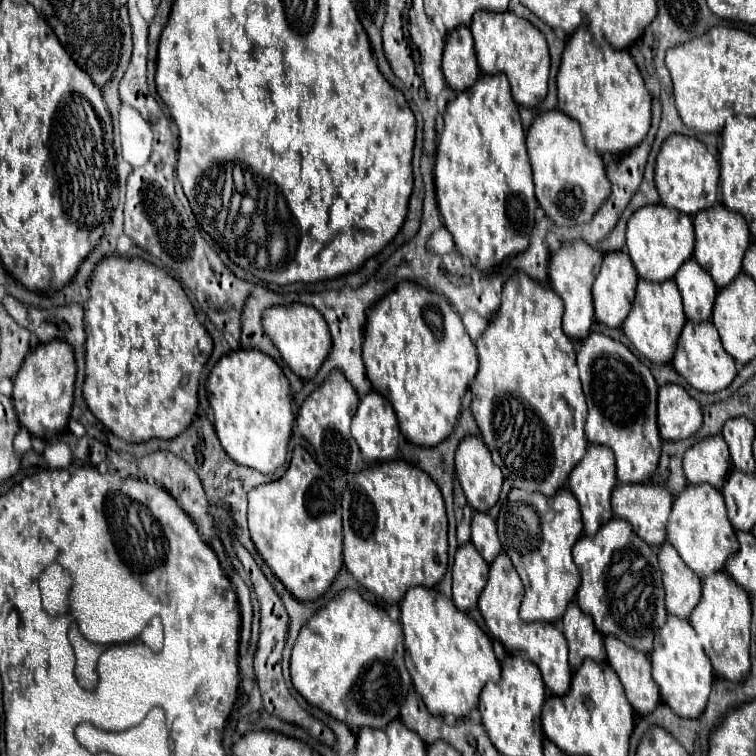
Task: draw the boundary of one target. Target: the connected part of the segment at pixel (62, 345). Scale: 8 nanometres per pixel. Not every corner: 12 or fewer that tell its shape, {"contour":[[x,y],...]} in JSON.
{"contour":[[65,340],[33,348],[13,380],[21,426],[63,432],[77,364]]}

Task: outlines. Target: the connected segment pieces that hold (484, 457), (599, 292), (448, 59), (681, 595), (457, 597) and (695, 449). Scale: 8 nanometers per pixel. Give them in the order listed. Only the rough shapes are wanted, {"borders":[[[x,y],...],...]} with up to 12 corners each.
{"borders":[[[467,436],[455,468],[469,504],[489,512],[503,474],[481,438]],[[627,252],[603,256],[595,320],[621,328],[637,288]],[[467,26],[447,36],[445,82],[467,90],[481,76]],[[669,542],[657,556],[667,612],[689,618],[701,596],[699,576]],[[469,542],[457,550],[453,604],[477,606],[489,564]],[[723,436],[685,452],[689,484],[719,490],[733,468]]]}

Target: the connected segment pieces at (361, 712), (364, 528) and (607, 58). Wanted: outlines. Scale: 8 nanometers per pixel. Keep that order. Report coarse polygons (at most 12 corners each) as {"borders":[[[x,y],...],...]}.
{"borders":[[[343,590],[299,632],[291,680],[353,732],[411,690],[401,624]],[[369,464],[343,492],[343,560],[399,604],[447,572],[429,474]],[[579,28],[557,74],[559,110],[599,154],[651,124],[627,50]]]}

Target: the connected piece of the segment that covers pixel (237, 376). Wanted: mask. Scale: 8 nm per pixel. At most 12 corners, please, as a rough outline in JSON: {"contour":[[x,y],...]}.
{"contour":[[225,354],[207,392],[221,446],[271,474],[295,414],[273,358]]}

